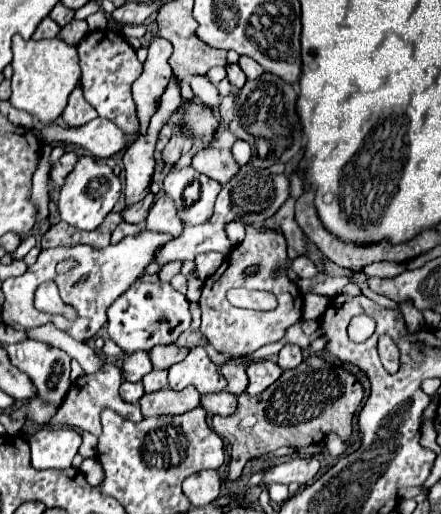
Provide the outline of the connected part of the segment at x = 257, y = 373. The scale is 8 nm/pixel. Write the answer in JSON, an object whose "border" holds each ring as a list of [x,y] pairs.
{"border":[[[260,359],[260,361],[254,361],[254,363],[250,363],[246,367],[246,375],[248,375],[246,393],[248,395],[258,395],[282,375],[282,369],[276,363],[272,363],[272,361]]]}

